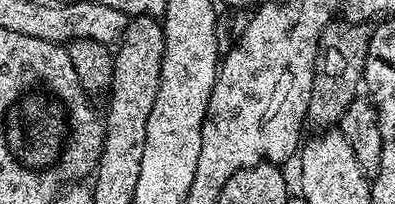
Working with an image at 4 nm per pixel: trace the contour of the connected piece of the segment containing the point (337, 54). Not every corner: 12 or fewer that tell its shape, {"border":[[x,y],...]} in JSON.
{"border":[[330,22],[307,120],[340,125],[365,78],[370,25]]}

